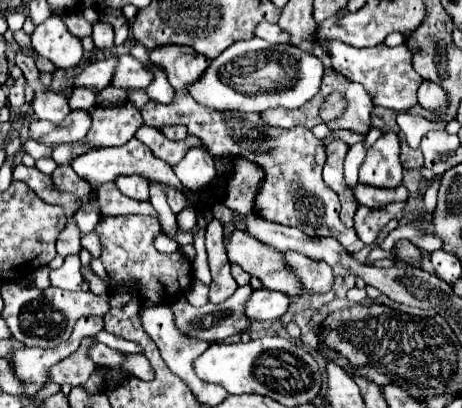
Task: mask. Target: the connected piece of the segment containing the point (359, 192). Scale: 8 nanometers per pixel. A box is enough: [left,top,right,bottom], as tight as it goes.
[354,185,408,209]

